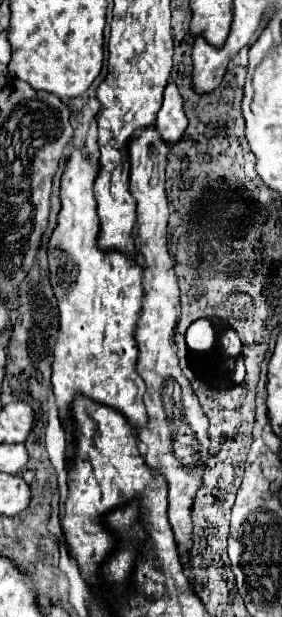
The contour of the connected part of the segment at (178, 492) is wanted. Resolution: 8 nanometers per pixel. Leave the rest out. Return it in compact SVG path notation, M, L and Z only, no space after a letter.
M174 79L168 81L166 91L164 91L164 103L158 111L156 117L156 127L146 127L134 133L134 137L128 143L128 157L130 157L130 191L136 199L136 223L138 223L138 247L144 255L144 301L142 301L142 311L140 319L136 323L136 343L138 343L138 361L136 361L136 371L146 383L146 393L144 393L144 407L148 413L148 423L142 429L136 429L138 441L146 445L146 461L152 467L158 467L160 473L168 481L168 519L176 535L176 543L182 555L186 555L192 547L192 503L194 495L202 485L202 473L208 461L208 419L198 403L198 397L194 395L190 381L184 377L180 365L178 365L178 355L176 355L176 345L174 345L174 327L180 317L180 293L178 293L178 281L174 273L174 263L168 255L168 239L166 239L166 223L168 223L168 201L164 193L164 167L166 167L166 155L168 155L168 145L174 145L186 131L188 119L184 115L182 107L182 97L176 89Z

